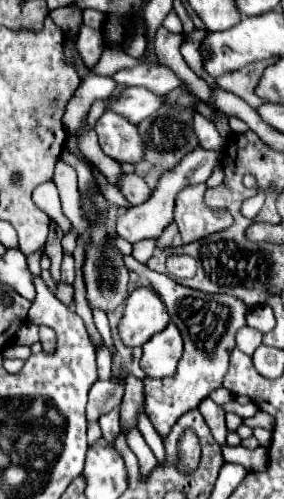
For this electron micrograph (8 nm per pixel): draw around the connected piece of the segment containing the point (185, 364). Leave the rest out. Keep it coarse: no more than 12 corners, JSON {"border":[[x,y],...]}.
{"border":[[124,257],[184,339],[176,379],[142,379],[164,439],[222,387],[240,299],[188,289]]}

